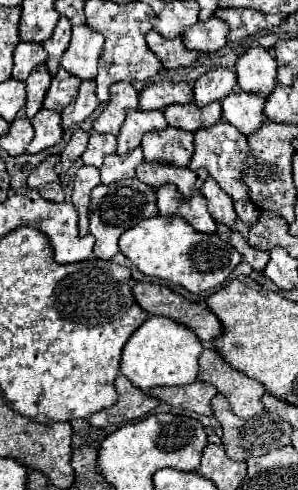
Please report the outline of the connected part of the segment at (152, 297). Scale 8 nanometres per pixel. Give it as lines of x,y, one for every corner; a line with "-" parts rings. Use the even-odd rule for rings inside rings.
136,283
134,297
150,315
166,315
182,325
188,325
204,343
222,335
220,319
198,301
188,301
180,293
160,283

